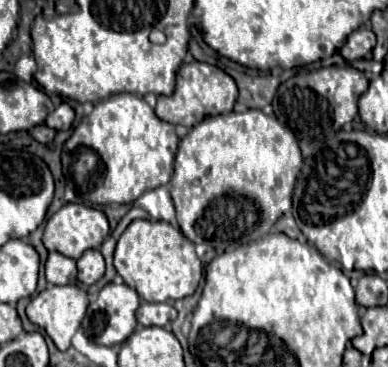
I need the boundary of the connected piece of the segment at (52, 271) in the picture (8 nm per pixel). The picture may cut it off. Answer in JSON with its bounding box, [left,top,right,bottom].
[45,252,77,284]

